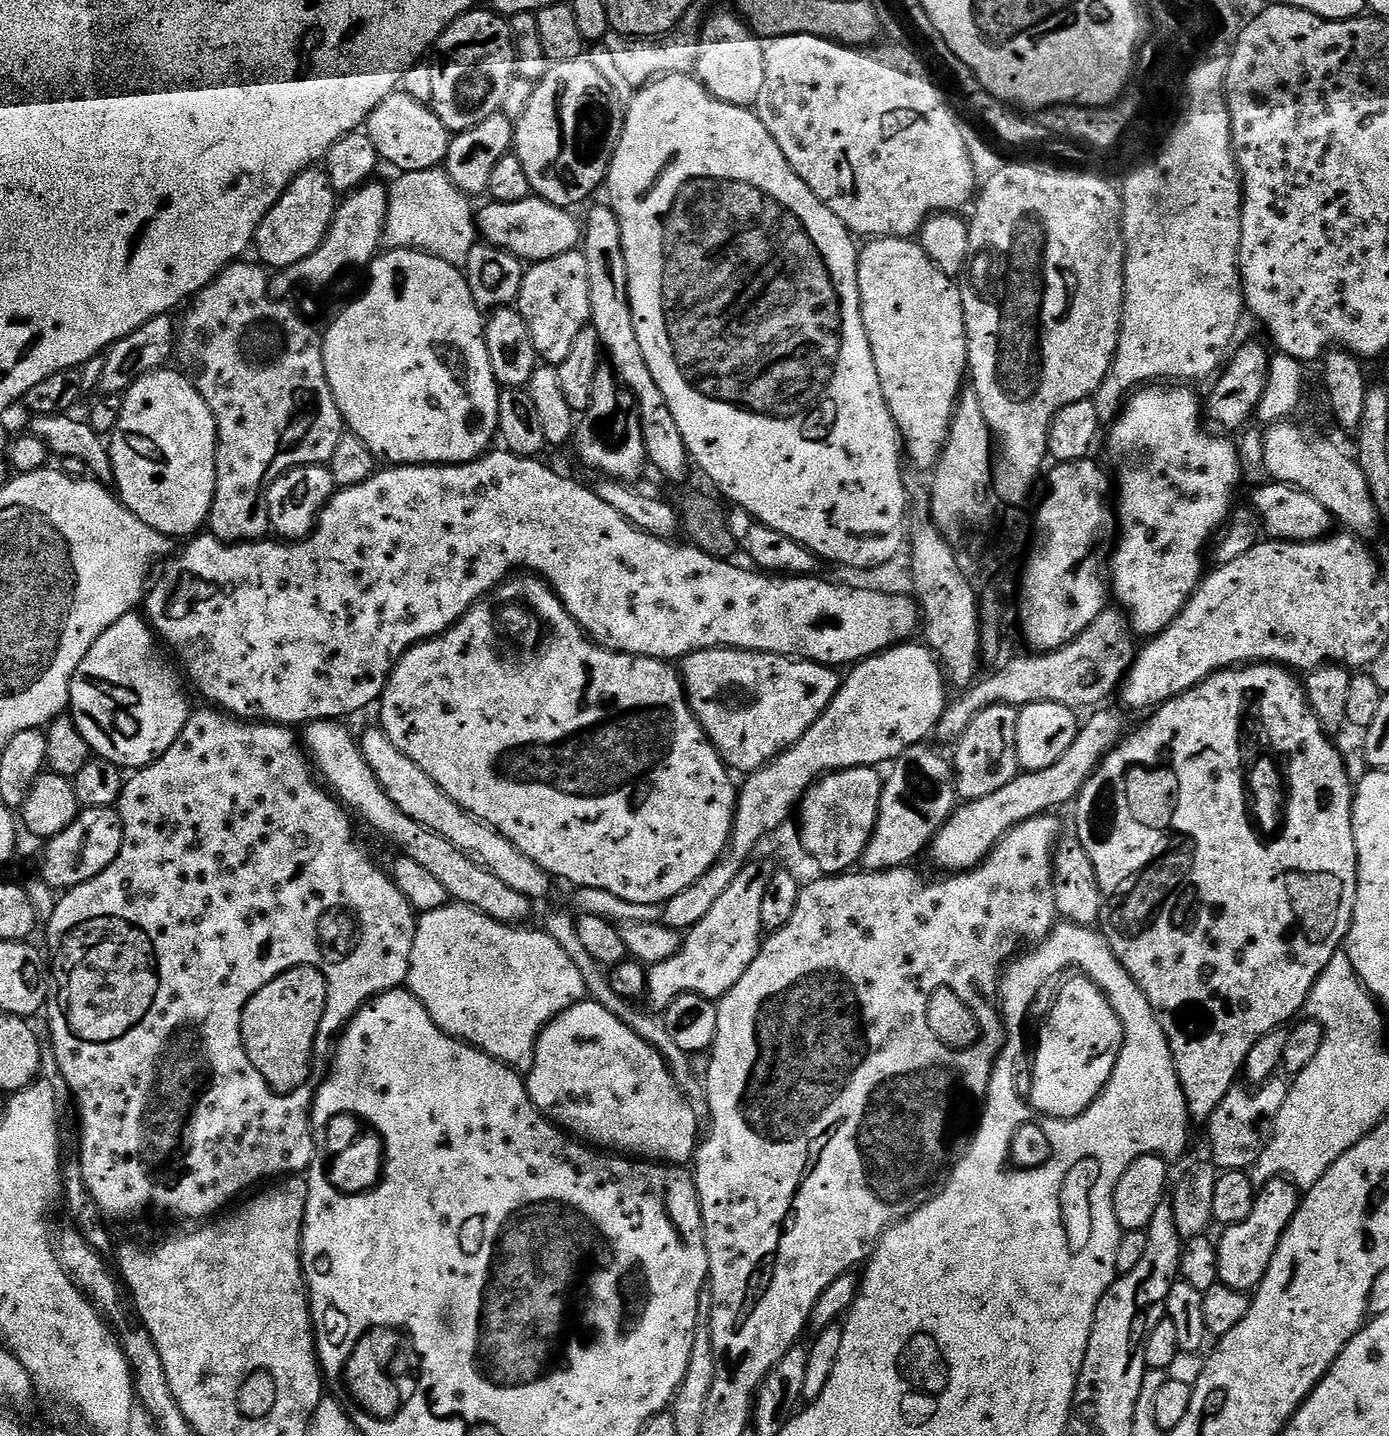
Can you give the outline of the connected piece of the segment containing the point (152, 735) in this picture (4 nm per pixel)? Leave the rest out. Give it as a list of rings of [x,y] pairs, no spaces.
[[[139,611],[128,612],[118,618],[114,626],[107,628],[94,646],[90,646],[72,679],[68,699],[72,721],[78,726],[82,738],[86,738],[89,749],[99,759],[114,762],[121,770],[139,770],[154,763],[174,746],[188,721],[190,707],[187,694],[180,689],[181,673],[166,652],[164,657],[163,651],[165,649],[147,619]]]

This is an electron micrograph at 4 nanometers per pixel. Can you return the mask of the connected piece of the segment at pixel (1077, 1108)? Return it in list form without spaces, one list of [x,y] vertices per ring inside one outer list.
[[[1083,974],[1073,976],[1076,977],[1061,986],[1060,993],[1052,1004],[1048,1025],[1040,1032],[1040,1041],[1036,1044],[1036,1057],[1032,1060],[1031,1107],[1033,1104],[1041,1112],[1037,1112],[1041,1117],[1054,1120],[1073,1120],[1075,1116],[1081,1116],[1102,1095],[1114,1074],[1118,1054],[1124,1045],[1124,1027],[1103,990]]]

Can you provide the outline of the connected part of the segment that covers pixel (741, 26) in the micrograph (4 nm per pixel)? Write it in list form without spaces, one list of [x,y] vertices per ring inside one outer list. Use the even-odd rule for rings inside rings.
[[[716,10],[704,21],[699,31],[700,49],[694,75],[718,102],[752,110],[758,102],[758,94],[762,94],[762,82],[766,82],[765,41],[732,12]]]

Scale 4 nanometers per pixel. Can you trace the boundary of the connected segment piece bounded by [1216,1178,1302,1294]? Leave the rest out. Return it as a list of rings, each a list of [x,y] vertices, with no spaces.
[[[1283,1178],[1264,1180],[1259,1185],[1258,1195],[1254,1202],[1254,1210],[1250,1210],[1250,1218],[1241,1224],[1230,1224],[1223,1229],[1218,1239],[1216,1257],[1218,1257],[1218,1281],[1230,1290],[1238,1290],[1245,1294],[1255,1293],[1262,1278],[1266,1278],[1266,1270],[1274,1258],[1274,1250],[1278,1250],[1278,1242],[1284,1231],[1290,1226],[1294,1214],[1300,1209],[1302,1192],[1293,1181]]]

